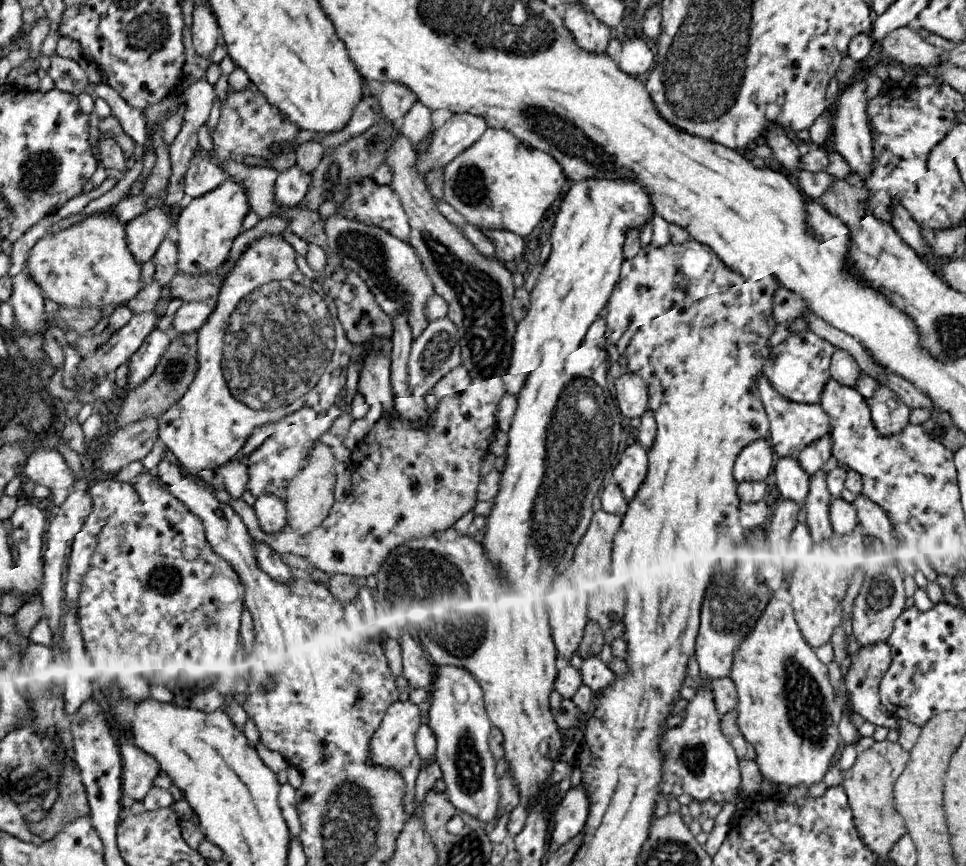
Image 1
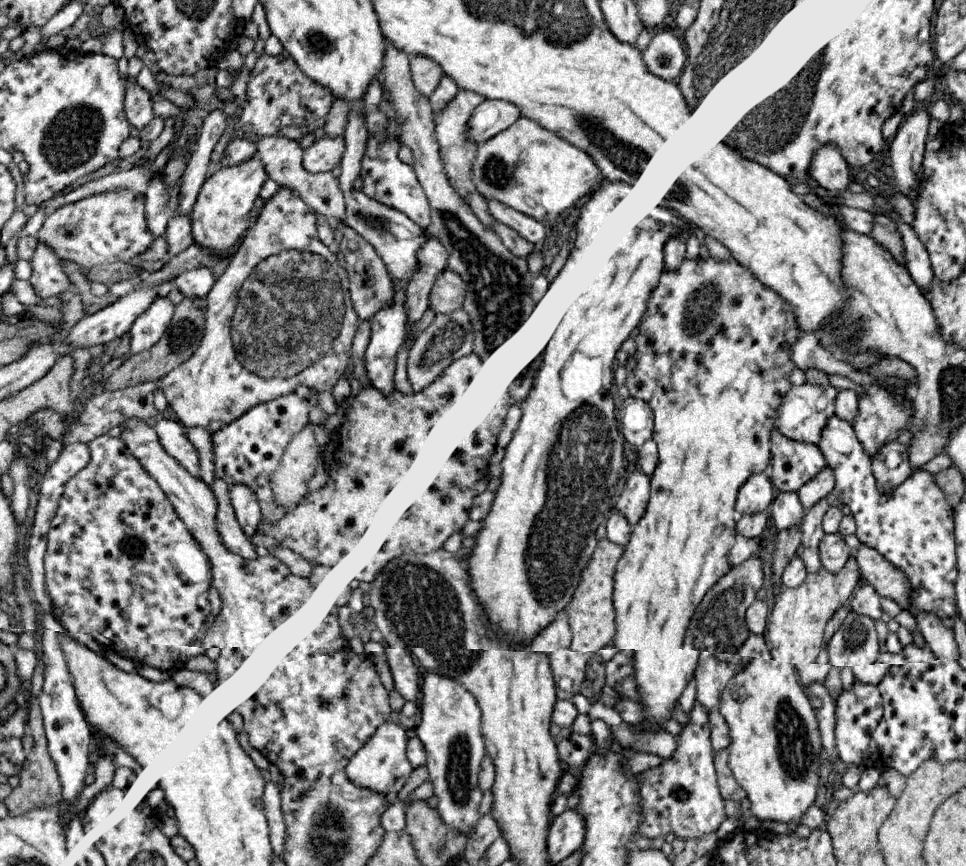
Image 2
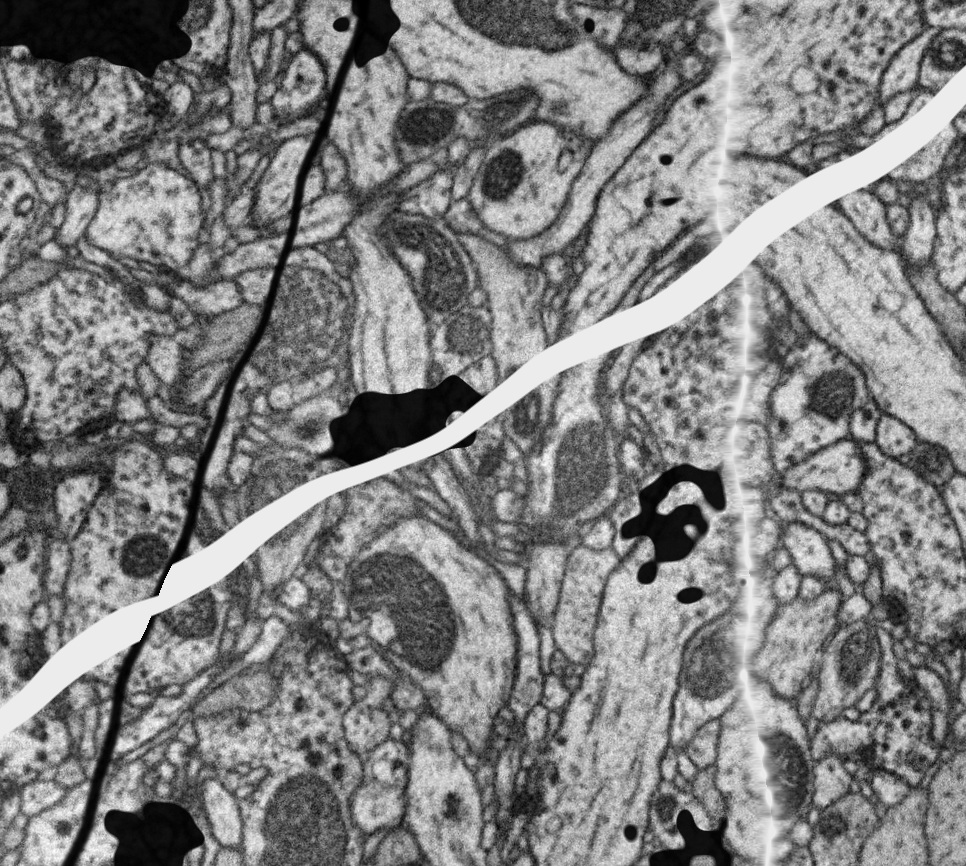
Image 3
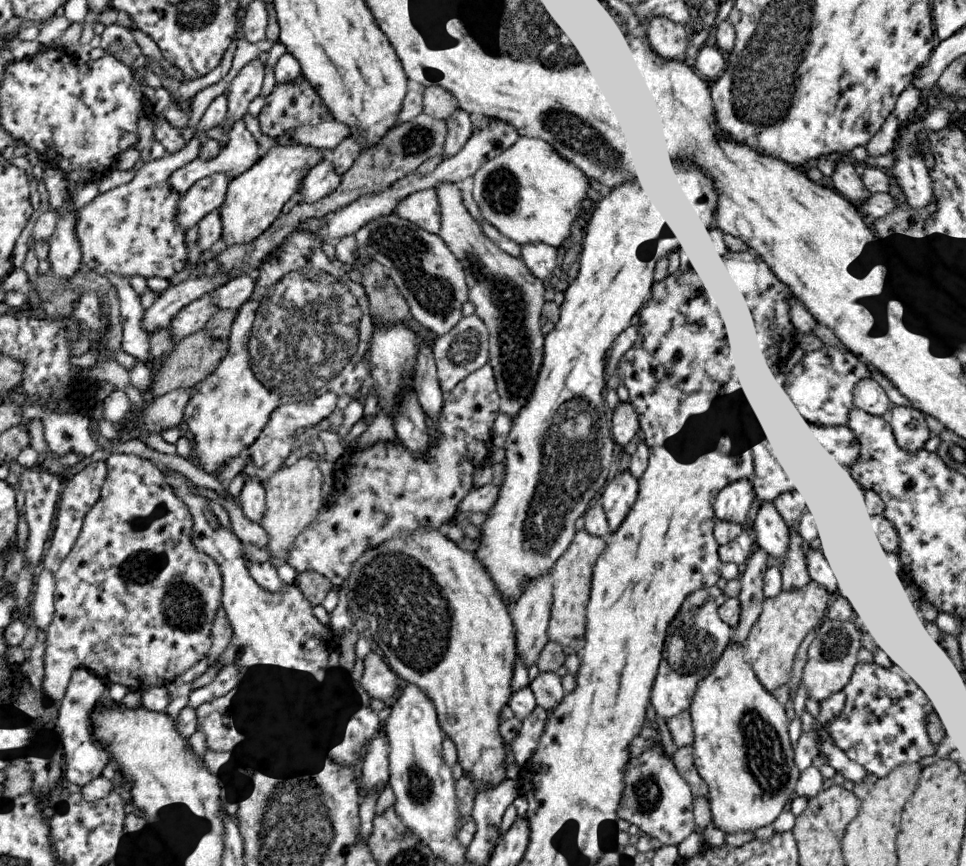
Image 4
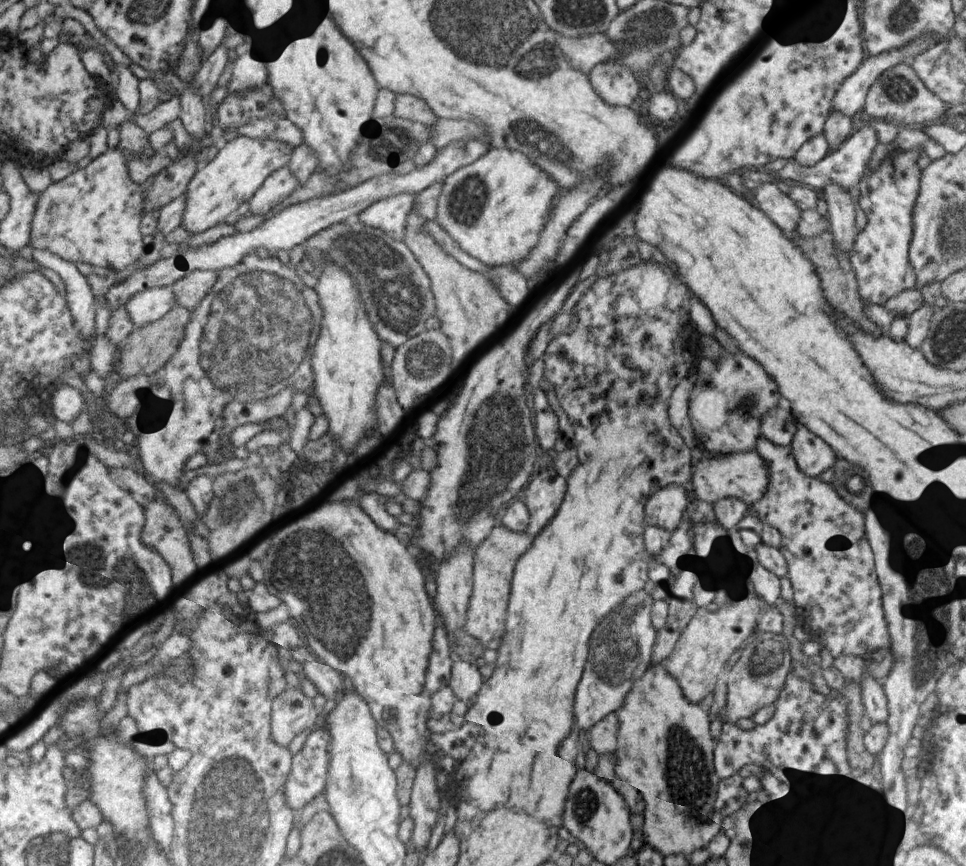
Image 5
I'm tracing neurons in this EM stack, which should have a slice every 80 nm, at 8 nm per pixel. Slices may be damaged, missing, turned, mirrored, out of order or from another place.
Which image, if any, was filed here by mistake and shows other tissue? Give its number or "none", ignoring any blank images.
none

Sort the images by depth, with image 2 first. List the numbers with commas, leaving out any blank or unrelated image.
2, 1, 4, 5, 3

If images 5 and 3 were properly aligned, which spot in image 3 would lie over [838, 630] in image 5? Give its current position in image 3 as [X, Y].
[927, 610]

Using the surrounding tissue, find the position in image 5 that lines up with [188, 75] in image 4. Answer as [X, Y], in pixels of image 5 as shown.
[146, 69]

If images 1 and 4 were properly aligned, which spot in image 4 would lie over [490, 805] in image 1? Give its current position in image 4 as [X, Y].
[439, 819]

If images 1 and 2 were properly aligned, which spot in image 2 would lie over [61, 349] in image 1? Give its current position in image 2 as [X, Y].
[73, 304]

